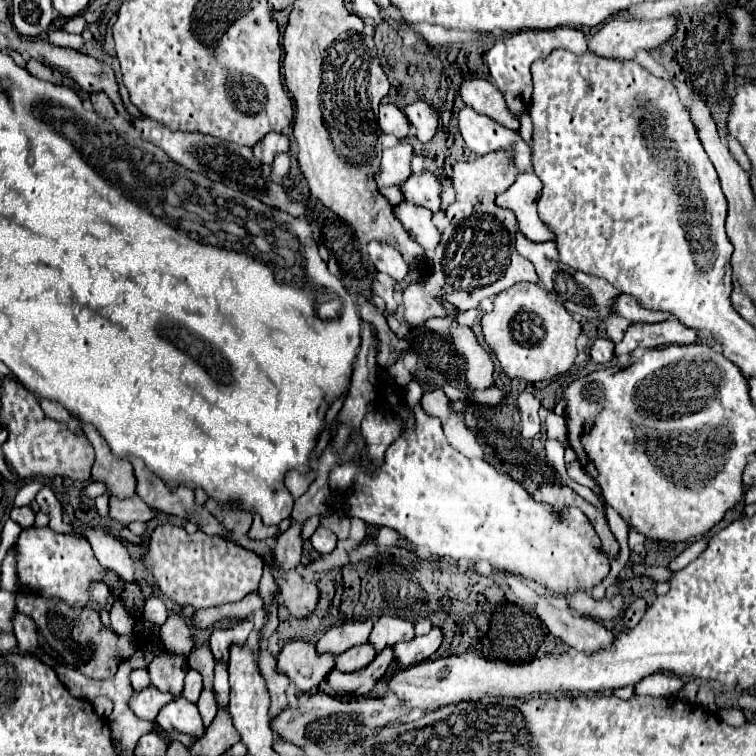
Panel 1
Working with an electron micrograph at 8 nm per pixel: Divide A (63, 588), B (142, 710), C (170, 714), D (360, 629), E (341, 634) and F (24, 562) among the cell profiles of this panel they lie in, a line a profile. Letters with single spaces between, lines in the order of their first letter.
A F
B
C
D E

